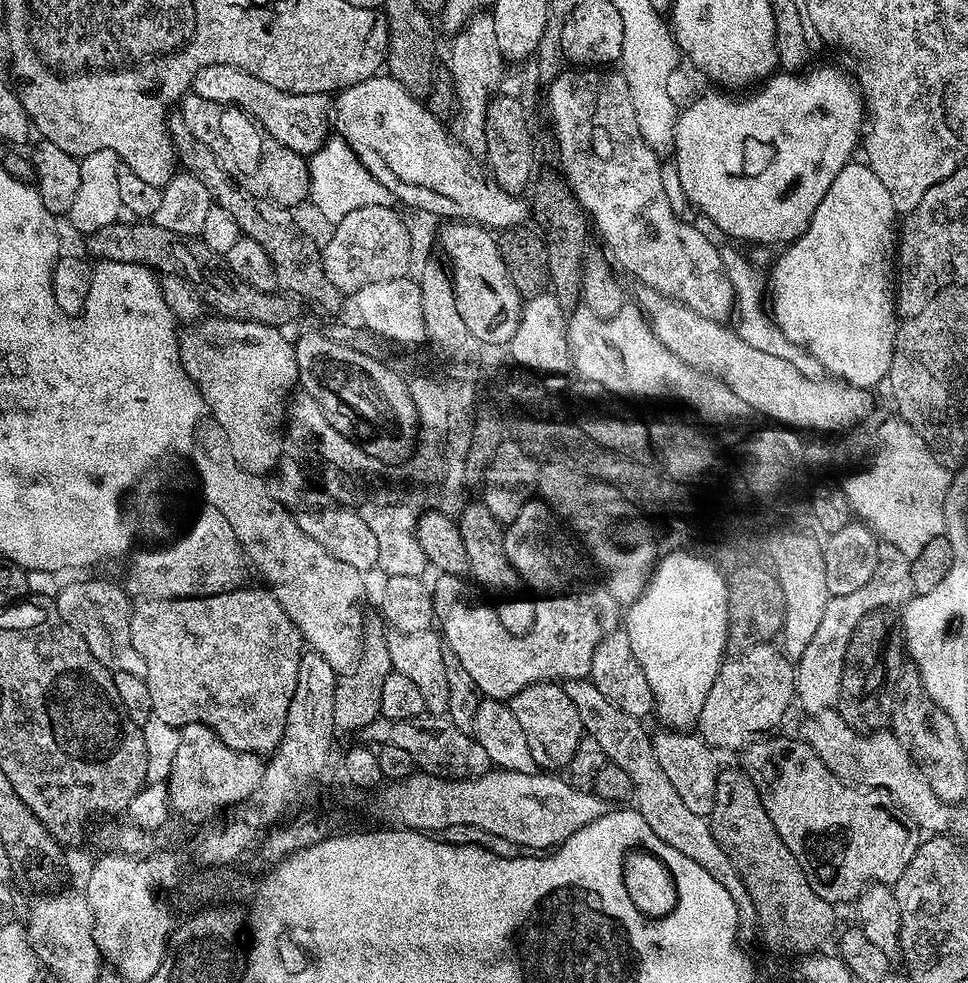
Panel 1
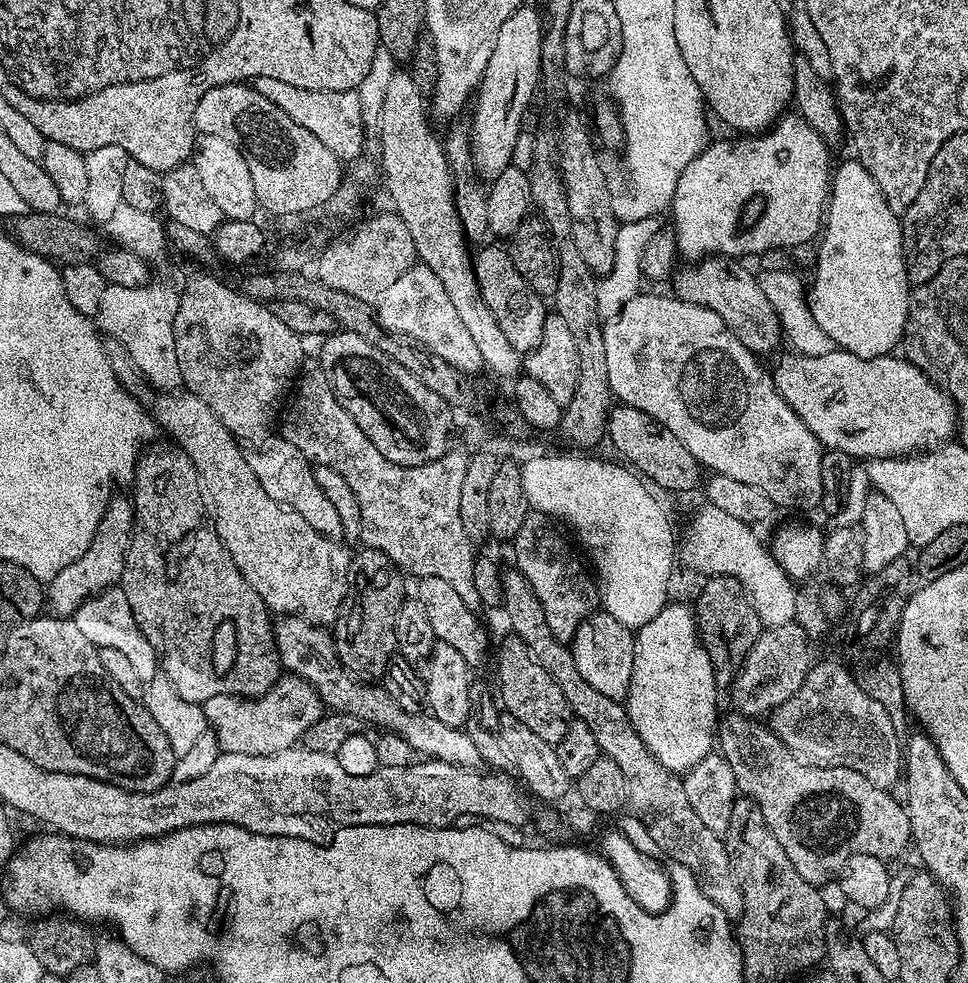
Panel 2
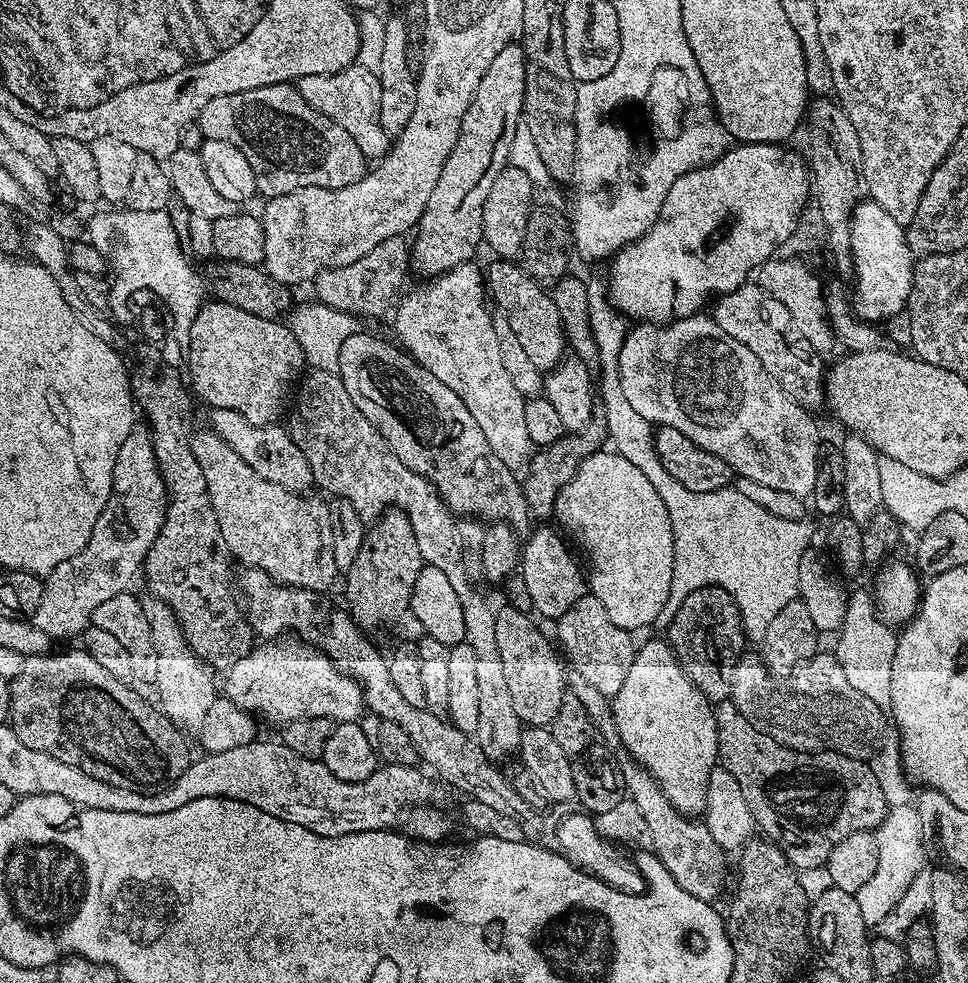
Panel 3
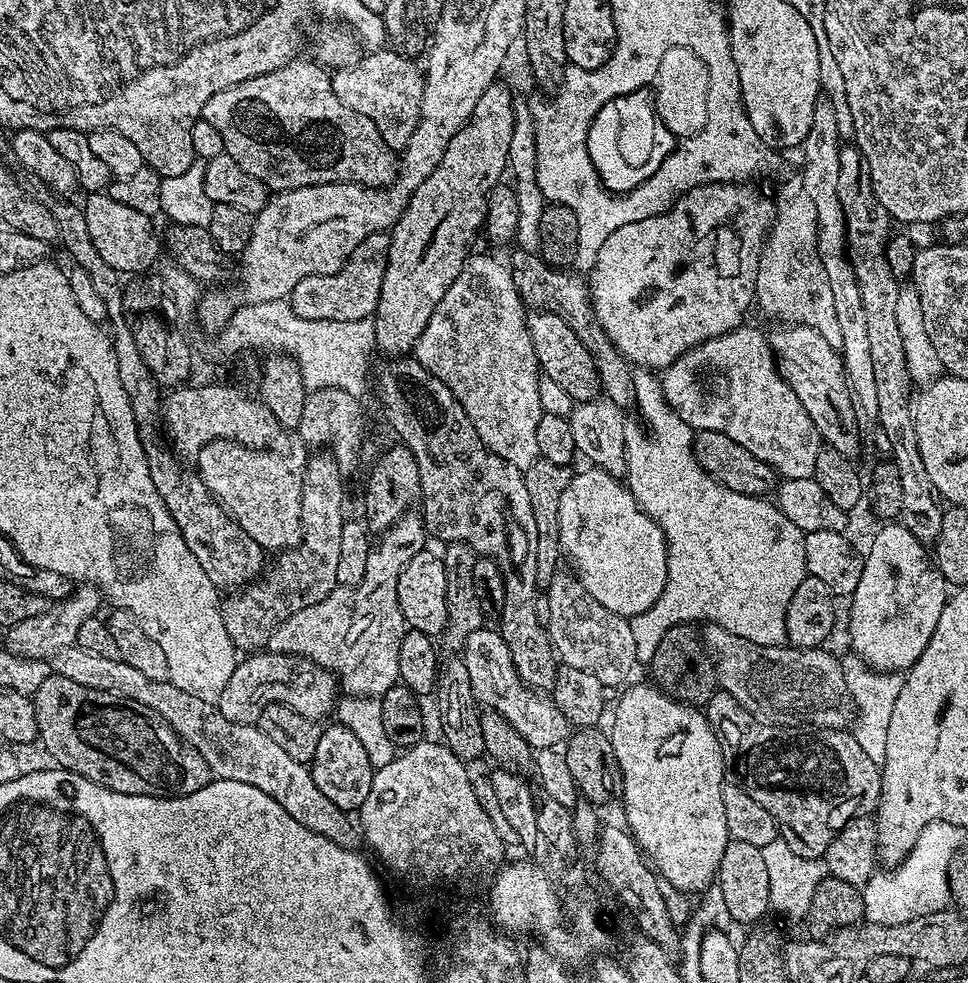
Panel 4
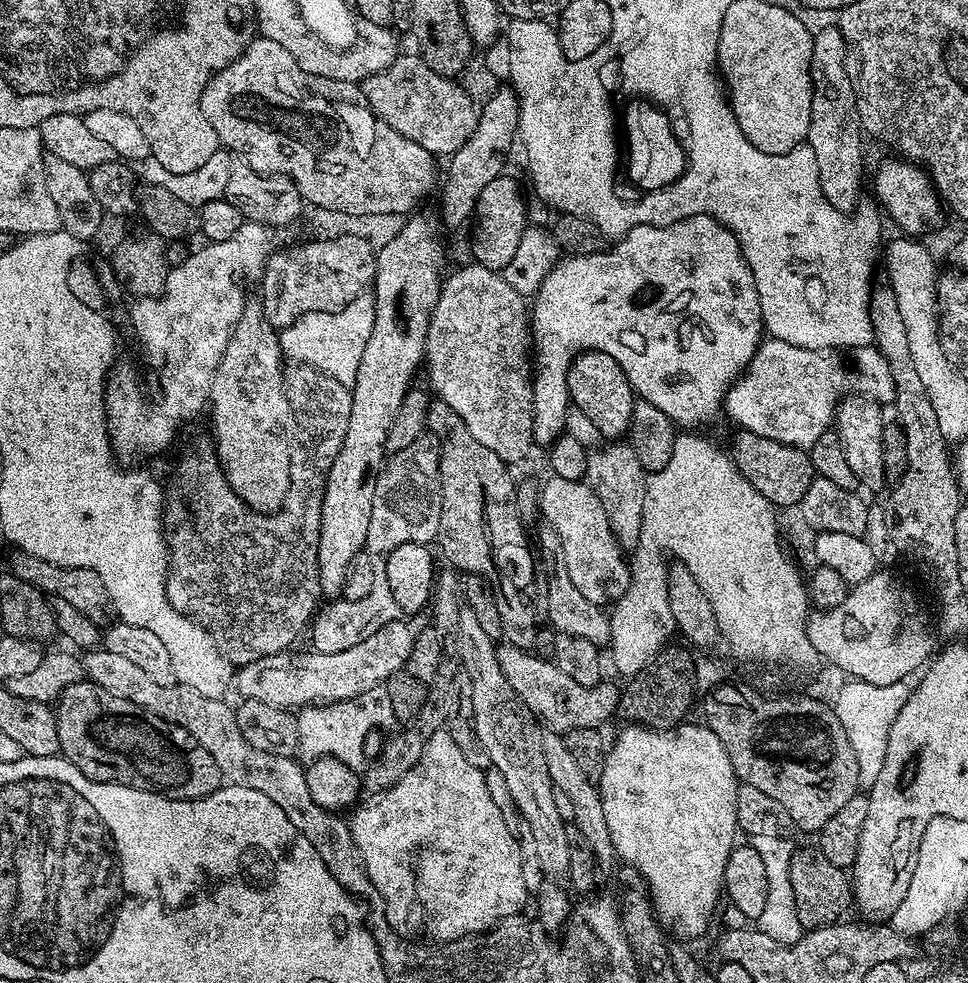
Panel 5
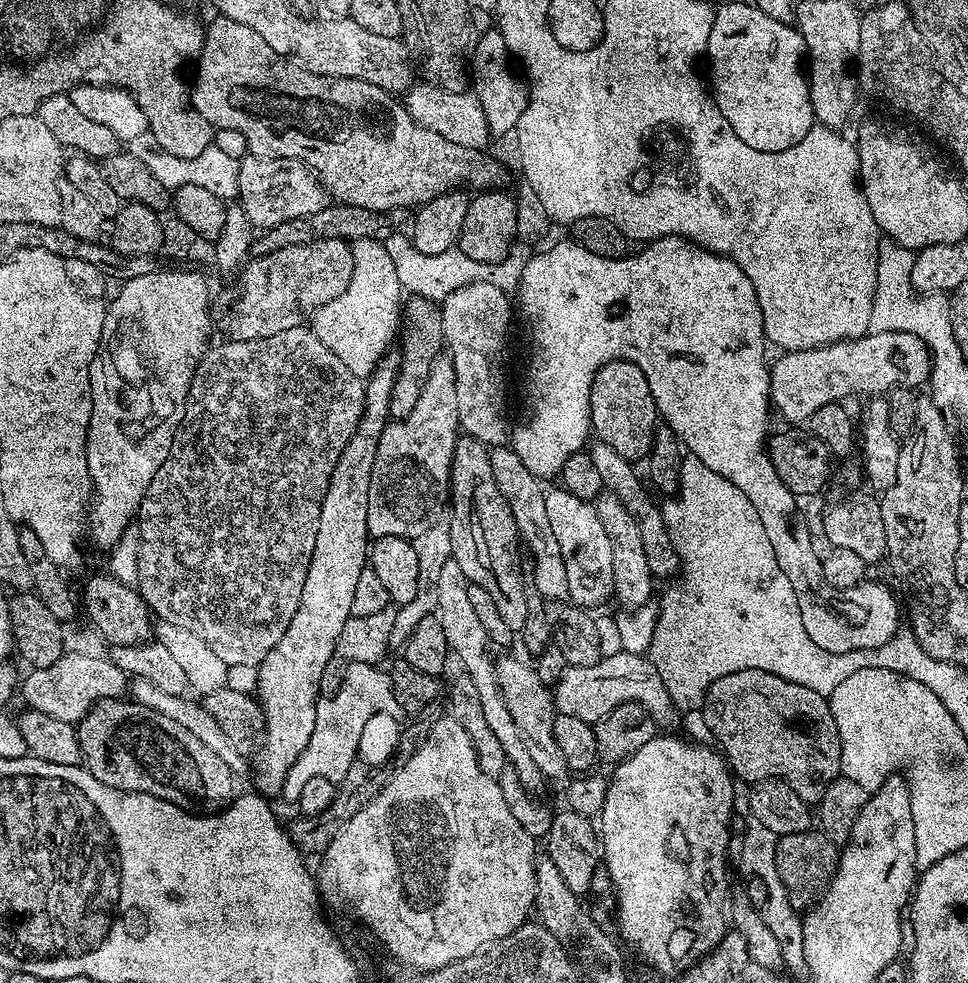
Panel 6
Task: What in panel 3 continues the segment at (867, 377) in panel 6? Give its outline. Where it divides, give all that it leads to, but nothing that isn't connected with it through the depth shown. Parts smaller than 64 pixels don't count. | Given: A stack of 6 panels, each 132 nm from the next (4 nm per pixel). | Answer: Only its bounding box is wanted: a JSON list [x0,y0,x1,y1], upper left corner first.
[620,315,822,498]

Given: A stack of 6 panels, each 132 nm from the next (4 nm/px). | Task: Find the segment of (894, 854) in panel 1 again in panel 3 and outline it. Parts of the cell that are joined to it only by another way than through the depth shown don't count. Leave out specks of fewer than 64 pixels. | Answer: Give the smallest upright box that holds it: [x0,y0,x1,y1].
[714,699,888,870]

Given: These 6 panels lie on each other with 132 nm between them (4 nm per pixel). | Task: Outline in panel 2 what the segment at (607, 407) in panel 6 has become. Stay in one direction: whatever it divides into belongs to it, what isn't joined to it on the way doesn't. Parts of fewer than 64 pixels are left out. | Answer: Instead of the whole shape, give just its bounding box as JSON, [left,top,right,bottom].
[474,244,549,354]

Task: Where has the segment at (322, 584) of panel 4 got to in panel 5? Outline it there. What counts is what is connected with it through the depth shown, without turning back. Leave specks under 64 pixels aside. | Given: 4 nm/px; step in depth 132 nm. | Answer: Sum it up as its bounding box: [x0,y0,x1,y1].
[164,366,352,666]

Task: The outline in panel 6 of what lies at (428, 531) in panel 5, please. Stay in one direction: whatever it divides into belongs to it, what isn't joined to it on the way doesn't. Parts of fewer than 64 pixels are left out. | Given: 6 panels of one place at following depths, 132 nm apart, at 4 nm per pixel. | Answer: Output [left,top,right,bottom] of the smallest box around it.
[368,358,459,538]

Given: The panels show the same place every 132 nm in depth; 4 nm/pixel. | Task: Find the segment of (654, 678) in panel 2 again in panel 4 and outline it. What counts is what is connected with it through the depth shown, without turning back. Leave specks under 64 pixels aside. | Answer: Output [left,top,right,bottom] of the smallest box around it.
[610,682,730,894]

